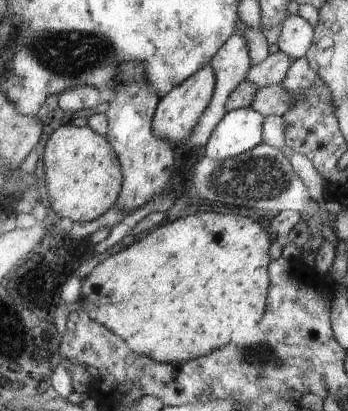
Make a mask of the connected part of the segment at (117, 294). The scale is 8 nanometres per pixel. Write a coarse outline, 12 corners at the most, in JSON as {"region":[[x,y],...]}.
{"region":[[212,210],[100,262],[78,306],[132,353],[208,356],[266,314],[268,232]]}

